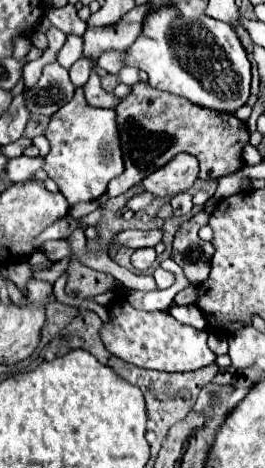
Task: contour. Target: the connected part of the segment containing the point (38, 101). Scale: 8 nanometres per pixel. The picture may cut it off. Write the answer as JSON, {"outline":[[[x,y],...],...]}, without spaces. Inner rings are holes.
{"outline":[[[51,63],[43,67],[39,83],[33,89],[27,89],[23,95],[31,113],[51,117],[73,97],[73,91],[75,87],[67,69],[63,69],[59,63]]]}

